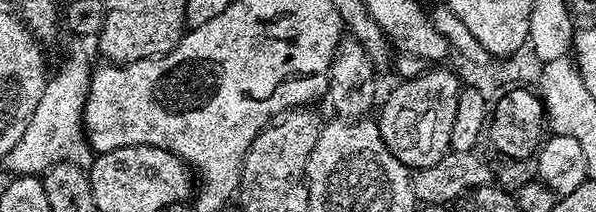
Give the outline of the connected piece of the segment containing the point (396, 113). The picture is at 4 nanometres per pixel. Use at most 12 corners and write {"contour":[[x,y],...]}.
{"contour":[[447,66],[399,84],[378,109],[408,170],[441,162],[461,91]]}

